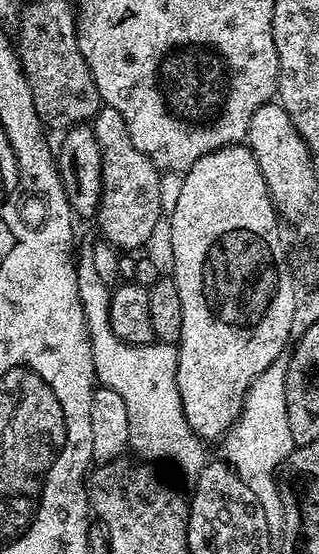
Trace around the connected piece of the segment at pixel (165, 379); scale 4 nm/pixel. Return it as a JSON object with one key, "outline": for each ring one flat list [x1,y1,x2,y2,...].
{"outline":[[87,243,79,249,75,257,77,267,77,286,79,299,83,307,83,315,89,332,93,371,96,380,104,388,116,391,127,403,127,420,131,423,132,452,142,453,142,458,153,463,170,461,178,465,189,479,207,464,205,457,206,442,198,437,197,432,187,423,187,415,183,411,183,403,179,395,177,382,177,349,172,345,154,343,152,345,128,345,123,343,111,329,109,322,110,286,99,279,95,267,93,245]]}

